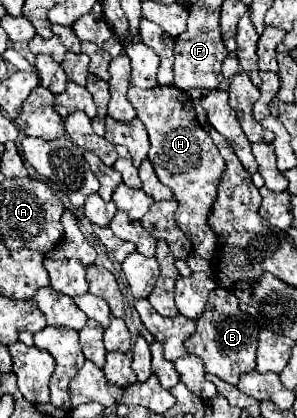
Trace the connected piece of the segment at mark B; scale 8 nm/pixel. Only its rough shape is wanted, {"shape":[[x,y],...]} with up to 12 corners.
{"shape":[[215,288],[185,342],[235,386],[255,370],[259,324]]}

